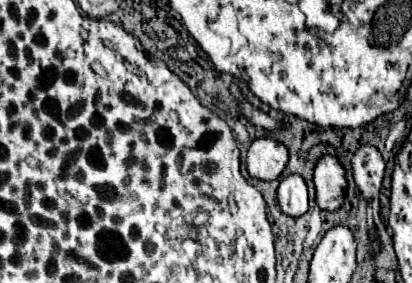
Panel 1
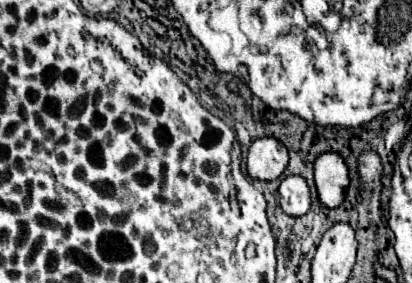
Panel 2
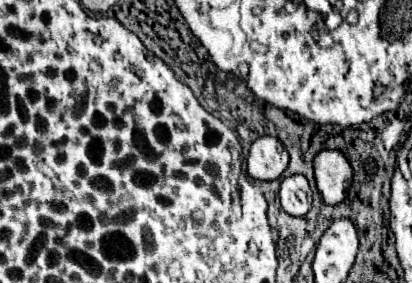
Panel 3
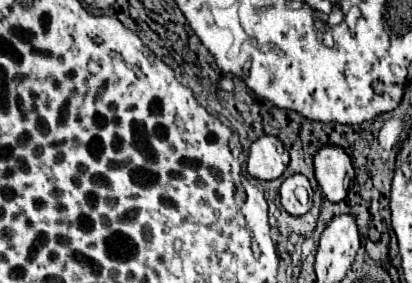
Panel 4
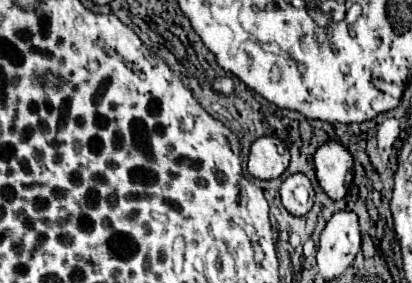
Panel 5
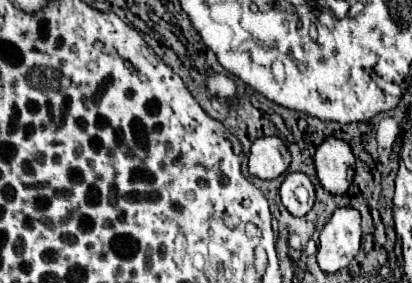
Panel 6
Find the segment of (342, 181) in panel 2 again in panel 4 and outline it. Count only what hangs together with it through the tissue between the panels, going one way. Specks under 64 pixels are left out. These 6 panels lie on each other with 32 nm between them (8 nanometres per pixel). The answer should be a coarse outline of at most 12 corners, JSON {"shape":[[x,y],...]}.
{"shape":[[342,148],[314,156],[318,186],[328,202],[346,198],[354,168]]}

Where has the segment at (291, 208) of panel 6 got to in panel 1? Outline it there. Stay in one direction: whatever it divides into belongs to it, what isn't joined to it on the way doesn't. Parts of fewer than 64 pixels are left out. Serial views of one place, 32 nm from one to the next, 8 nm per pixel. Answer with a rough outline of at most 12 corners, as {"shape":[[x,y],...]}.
{"shape":[[286,176],[276,192],[288,216],[308,210],[308,188],[302,176]]}

